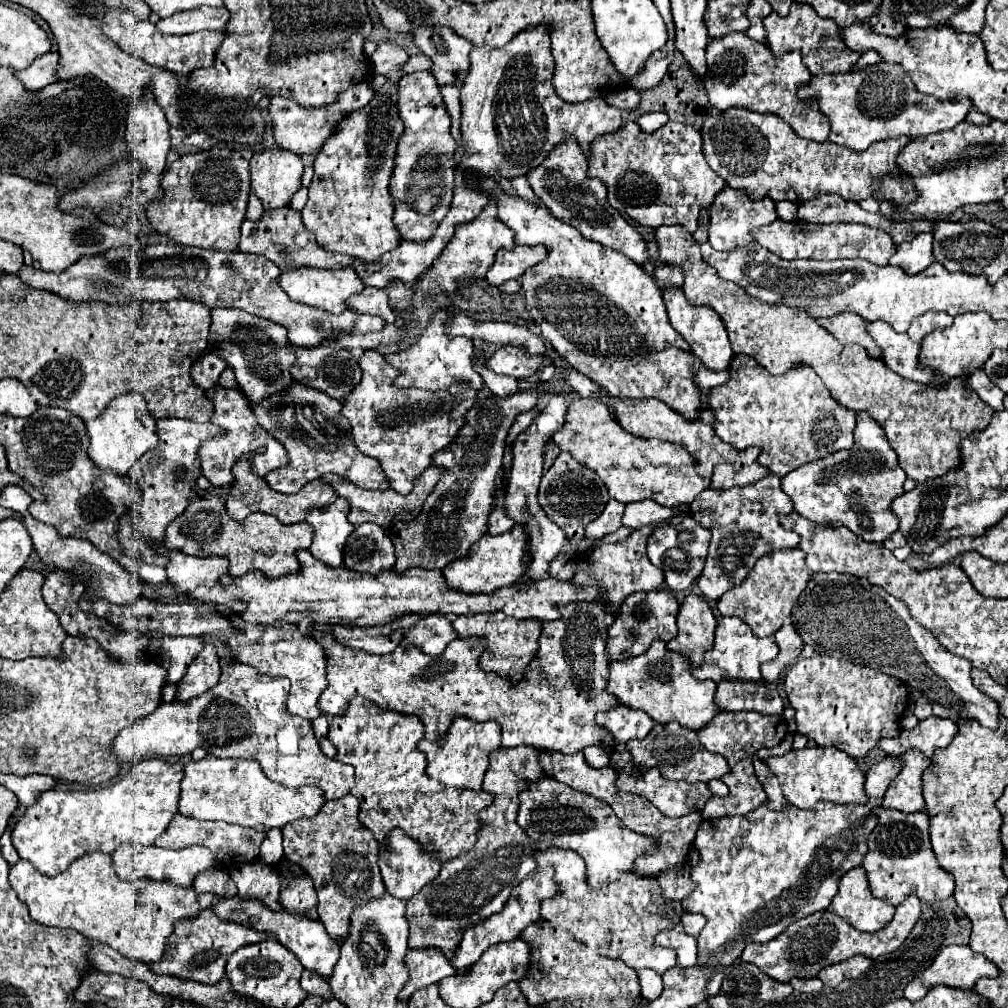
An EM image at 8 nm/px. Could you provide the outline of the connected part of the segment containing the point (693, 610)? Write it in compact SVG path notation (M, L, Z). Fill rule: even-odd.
M689 594L677 614L677 636L667 644L669 650L683 652L691 658L691 666L695 666L703 652L713 646L713 636L717 628L717 618L703 596ZM705 646L705 648L697 648Z

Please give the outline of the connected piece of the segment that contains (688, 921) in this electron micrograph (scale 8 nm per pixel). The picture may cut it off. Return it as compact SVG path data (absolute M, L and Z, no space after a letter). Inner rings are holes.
M683 914L681 916L681 926L683 926L683 930L687 932L687 934L691 934L691 936L697 936L703 928L705 928L705 918L703 916L699 916L699 914Z

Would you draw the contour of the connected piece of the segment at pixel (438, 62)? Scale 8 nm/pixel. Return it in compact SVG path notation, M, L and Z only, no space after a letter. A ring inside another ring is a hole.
M421 26L421 30L417 30L413 36L417 48L431 58L431 74L437 78L439 86L463 88L471 66L471 42L443 26Z

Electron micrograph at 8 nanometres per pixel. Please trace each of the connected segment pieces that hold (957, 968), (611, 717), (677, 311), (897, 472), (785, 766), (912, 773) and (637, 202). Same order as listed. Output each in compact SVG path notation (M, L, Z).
M947 946L947 948L941 950L941 954L933 960L933 964L919 978L913 978L905 986L905 998L907 1000L919 1000L927 994L927 990L931 990L937 984L947 986L947 988L957 988L957 990L965 992L975 984L977 978L983 978L983 976L995 978L995 974L997 974L997 966L989 958L985 958L983 954L973 952L969 946Z
M613 706L609 712L599 712L595 716L597 724L603 726L615 742L627 742L627 740L641 740L649 734L651 726L655 726L655 722L651 722L651 718L647 718L647 714L643 714L643 710L635 710L629 706Z
M679 288L665 290L663 298L665 298L665 306L667 306L671 326L687 340L687 344L691 346L691 352L701 358L703 366L707 366L711 370L727 370L729 362L733 358L733 350L731 350L729 336L727 336L727 328L721 322L719 314L715 314L715 310L709 308L709 306L693 306L693 304L689 304Z
M857 412L853 448L789 472L781 478L781 488L793 500L795 510L801 516L823 526L839 522L867 542L883 542L897 530L897 518L889 512L889 504L891 498L903 494L903 482L905 472L899 468L881 426L873 422L867 412Z
M839 748L791 750L785 756L767 758L765 764L779 778L785 798L797 808L811 808L819 800L827 800L835 804L865 804L867 802L865 776L861 774L857 762L845 752L841 752Z
M907 750L901 754L901 764L901 772L891 780L885 792L883 808L899 810L905 814L921 812L925 808L921 794L921 774L931 762L927 756L923 762L923 754L919 754L917 750Z
M635 122L625 124L623 128L601 134L591 142L591 156L589 156L589 178L599 178L607 186L607 202L619 210L623 216L643 224L643 226L673 226L681 224L687 226L689 232L697 230L699 210L709 208L715 194L725 186L725 180L713 172L703 154L701 154L701 132L693 126L681 122L667 122L655 132L643 132Z

